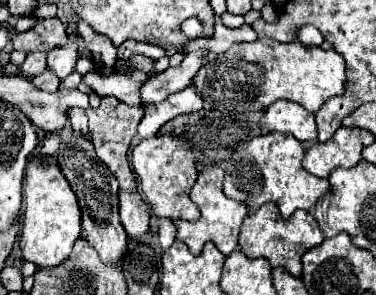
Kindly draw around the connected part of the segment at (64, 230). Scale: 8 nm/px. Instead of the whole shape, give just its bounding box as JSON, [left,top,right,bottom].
[19,155,81,267]

